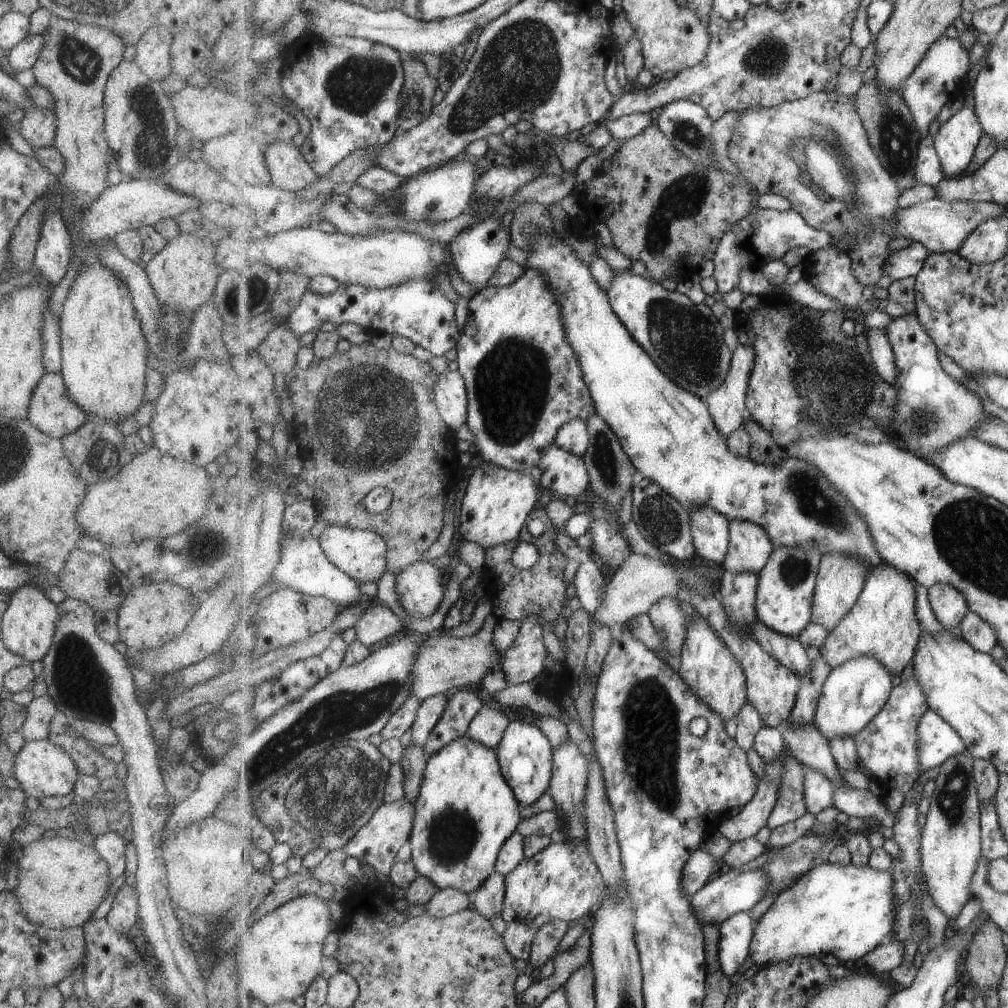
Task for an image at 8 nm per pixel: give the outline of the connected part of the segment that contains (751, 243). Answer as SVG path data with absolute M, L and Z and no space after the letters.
M757 207L732 227L719 245L713 260L715 264L713 276L717 279L718 290L725 294L740 288L740 274L743 267L775 262L794 246L806 246L810 252L818 251L831 245L831 241L832 236L827 231L813 228L795 209L787 211Z

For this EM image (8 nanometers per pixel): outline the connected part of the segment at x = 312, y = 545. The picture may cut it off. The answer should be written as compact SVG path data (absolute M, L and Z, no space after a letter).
M309 533L303 540L298 535L284 534L282 559L280 565L275 569L268 590L282 587L291 587L293 590L301 591L306 595L324 596L335 601L341 608L345 608L361 600L359 585L354 578L345 574L343 570L333 564L327 553L323 550L320 539Z

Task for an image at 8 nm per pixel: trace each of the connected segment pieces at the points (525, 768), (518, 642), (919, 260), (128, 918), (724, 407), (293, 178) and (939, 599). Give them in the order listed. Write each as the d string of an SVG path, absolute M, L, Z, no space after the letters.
M513 721L496 748L507 782L514 788L522 806L529 806L548 792L554 775L554 748L541 728Z
M540 616L525 618L516 639L503 652L502 670L508 686L532 682L543 672L549 652L543 640L545 631L539 624Z
M912 242L900 252L887 257L884 262L884 274L893 281L916 277L923 270L930 254L930 250L924 244Z
M123 884L118 888L104 919L116 933L127 932L138 921L138 904L133 885Z
M739 344L726 382L706 400L715 424L727 438L743 427L746 420L753 418L747 406L747 395L755 363L756 350L752 346Z
M273 141L263 149L275 187L297 192L320 177L307 162L302 149L296 148L292 141Z
M937 583L930 588L930 601L947 631L957 629L970 611L965 595L947 583Z

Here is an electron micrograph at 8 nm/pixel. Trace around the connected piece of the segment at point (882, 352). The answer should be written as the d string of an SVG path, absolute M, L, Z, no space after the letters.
M866 329L875 371L892 385L895 384L898 366L896 354L886 329Z

